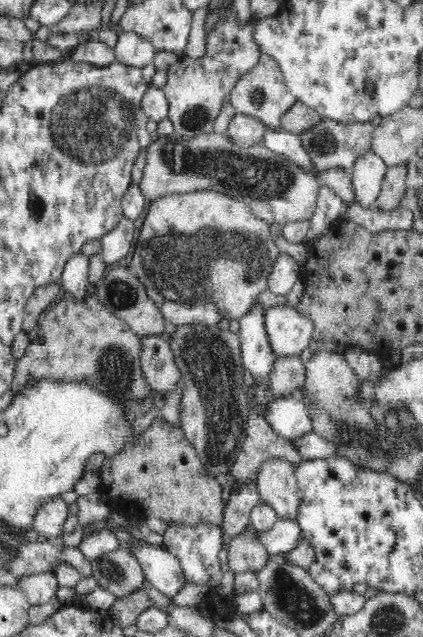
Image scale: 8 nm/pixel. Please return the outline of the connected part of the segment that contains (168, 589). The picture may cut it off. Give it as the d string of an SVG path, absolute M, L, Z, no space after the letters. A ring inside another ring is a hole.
M134 541L132 550L142 567L144 577L161 595L173 600L189 583L181 563L165 547Z

